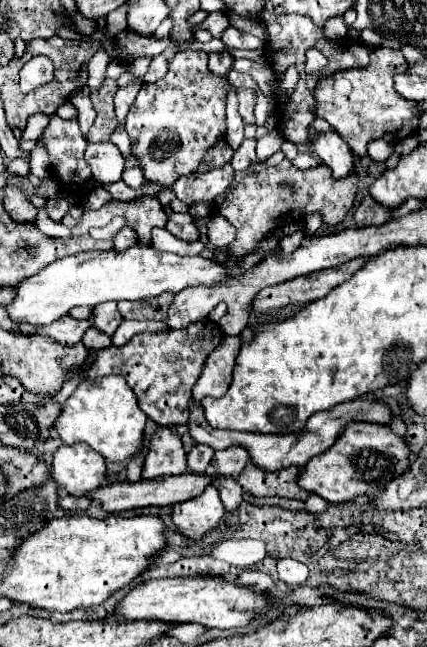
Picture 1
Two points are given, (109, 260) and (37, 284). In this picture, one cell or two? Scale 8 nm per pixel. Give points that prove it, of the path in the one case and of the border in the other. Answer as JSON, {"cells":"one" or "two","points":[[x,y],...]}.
{"cells":"one","points":[[75,275]]}

